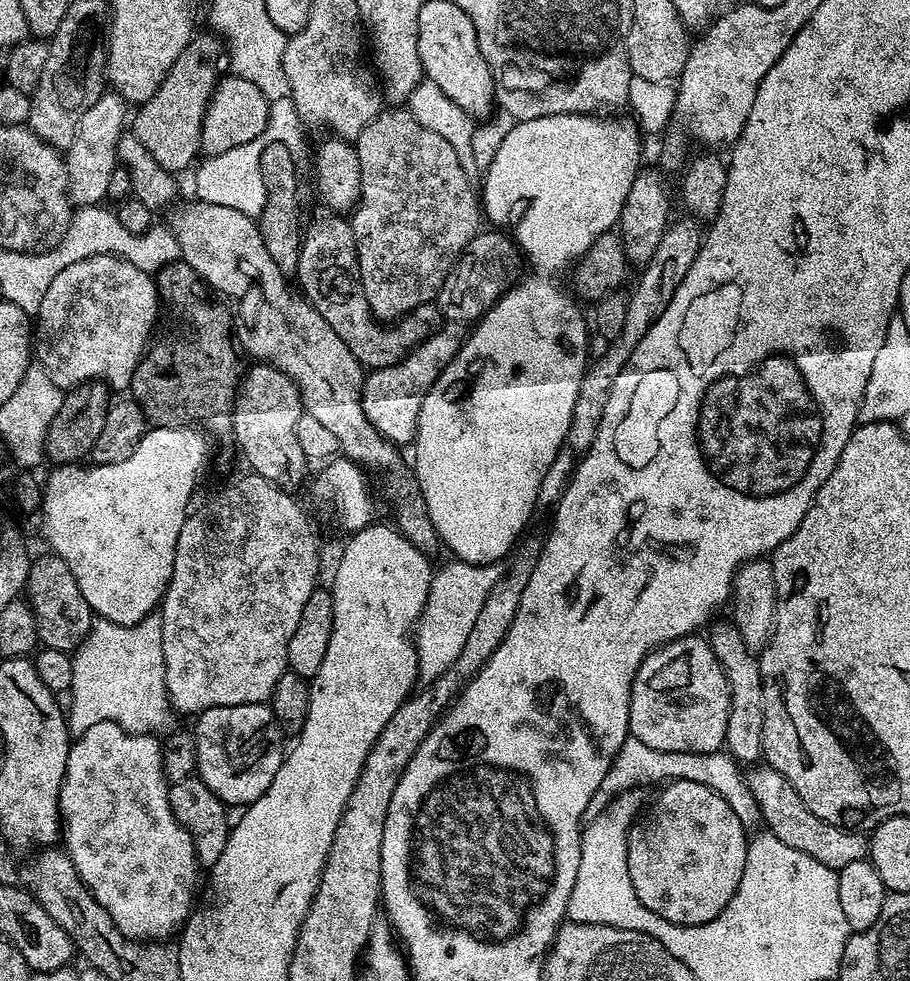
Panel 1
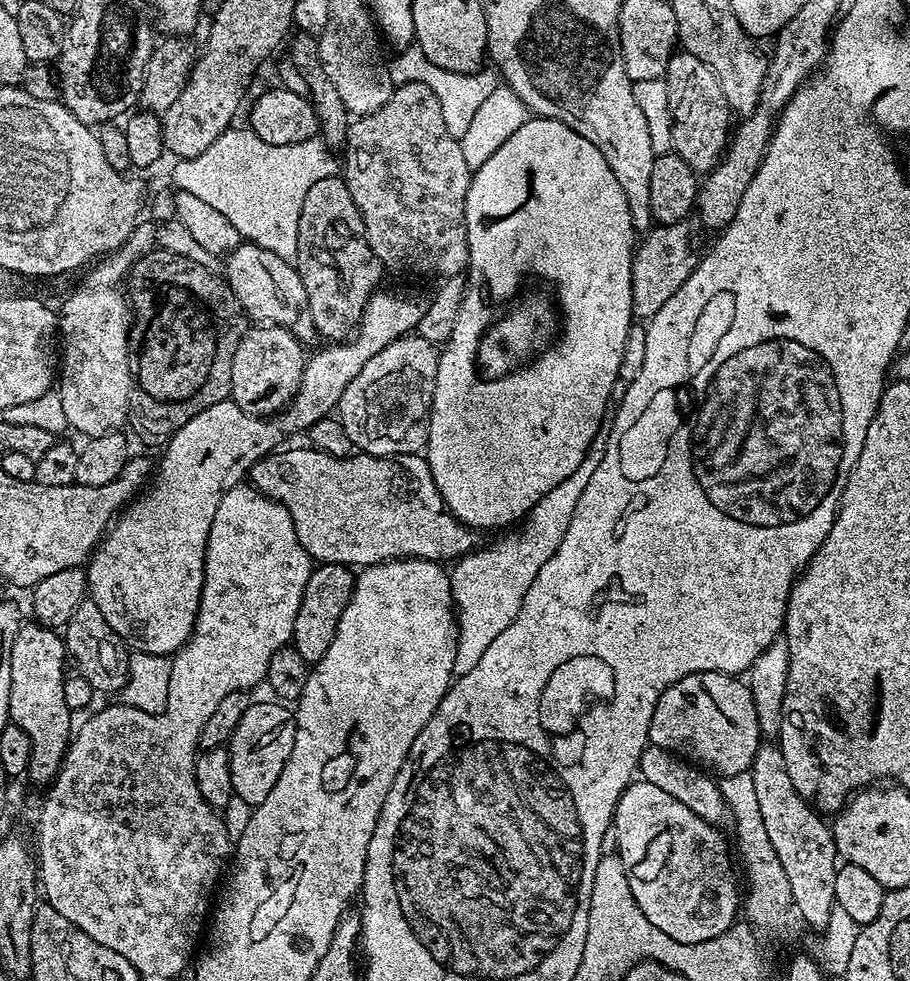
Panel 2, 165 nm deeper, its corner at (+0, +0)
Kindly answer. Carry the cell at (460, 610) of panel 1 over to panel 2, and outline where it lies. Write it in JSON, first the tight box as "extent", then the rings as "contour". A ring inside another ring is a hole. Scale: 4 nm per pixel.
{"extent":[450,466,592,677],"contour":[[[585,466],[574,470],[566,482],[558,482],[550,494],[533,506],[523,521],[524,529],[517,536],[508,536],[489,548],[477,547],[451,565],[450,586],[456,614],[453,677],[470,674],[482,659],[482,654],[486,654],[490,642],[494,642],[494,638],[498,638],[498,634],[518,618],[518,610],[522,610],[522,598],[526,598],[530,582],[534,582],[538,570],[542,570],[558,550],[566,534],[566,526],[570,526],[570,518],[574,518],[574,506],[578,506],[578,498],[582,498],[582,490],[586,490],[591,473],[592,468]]]}

